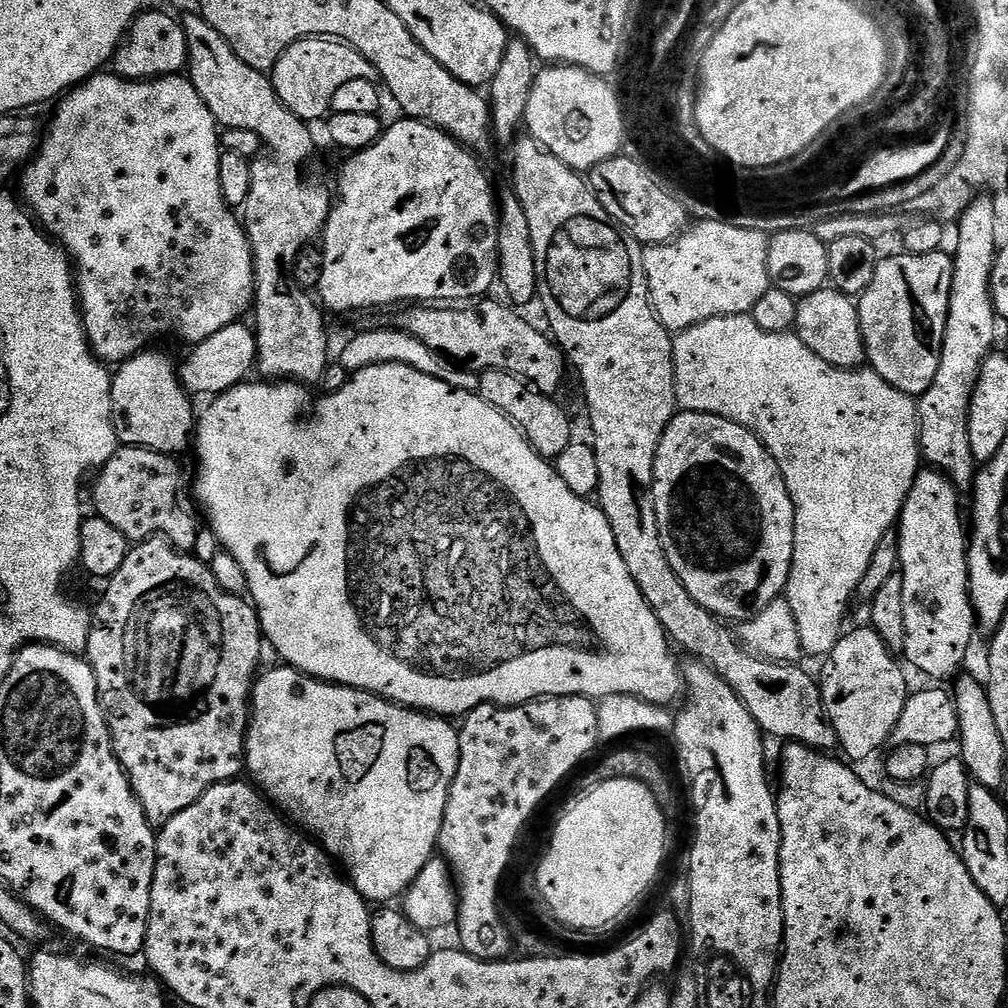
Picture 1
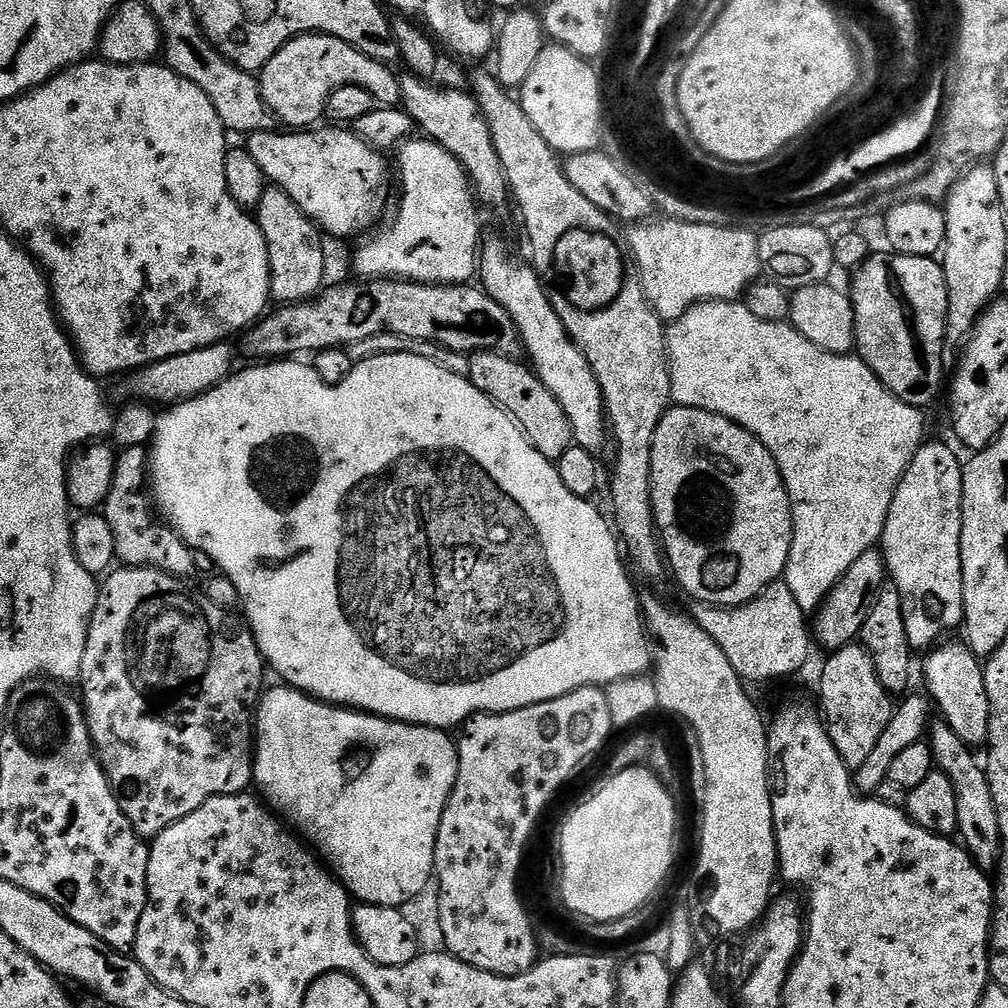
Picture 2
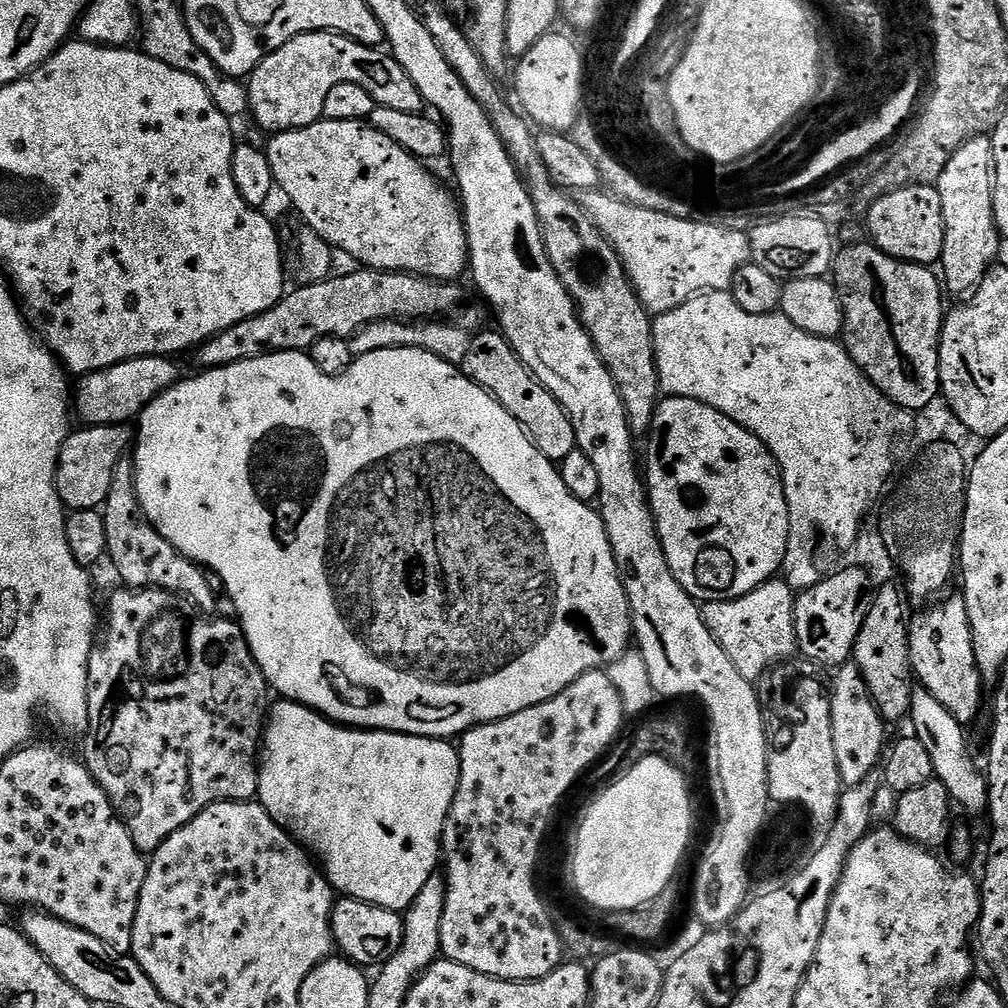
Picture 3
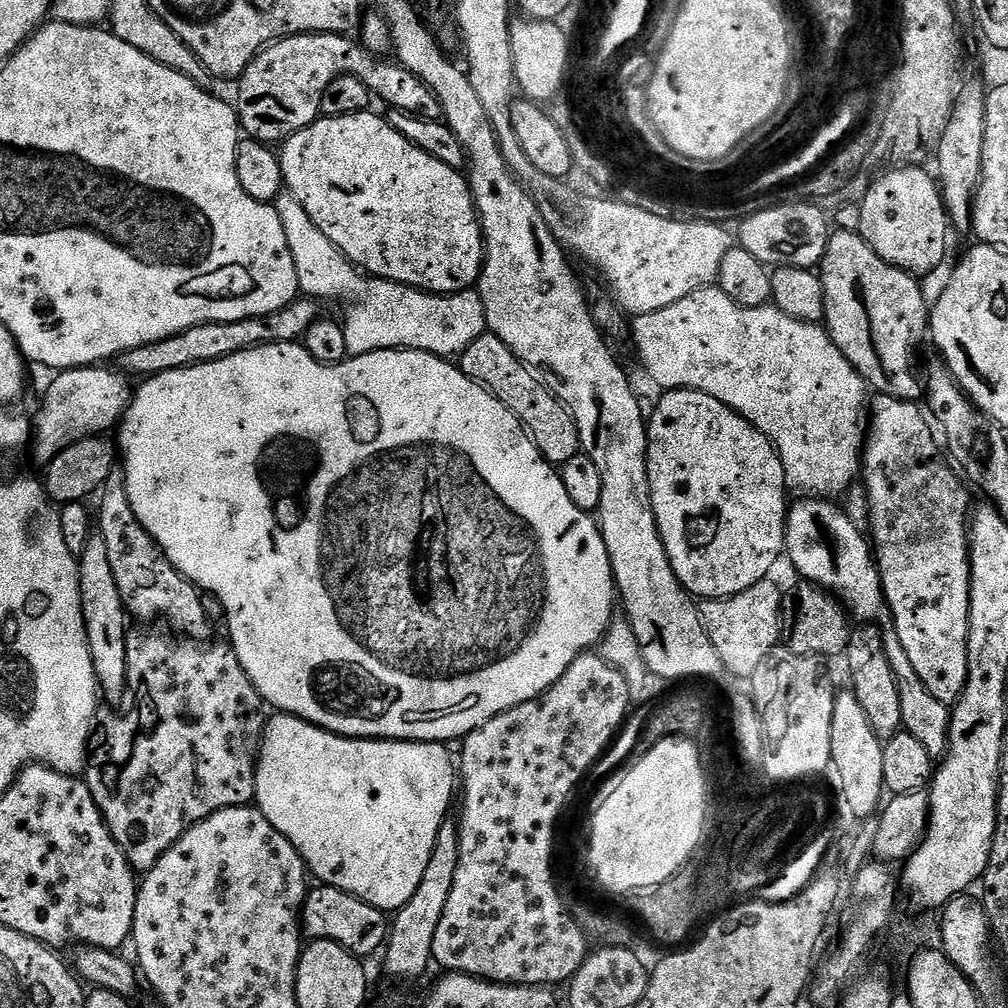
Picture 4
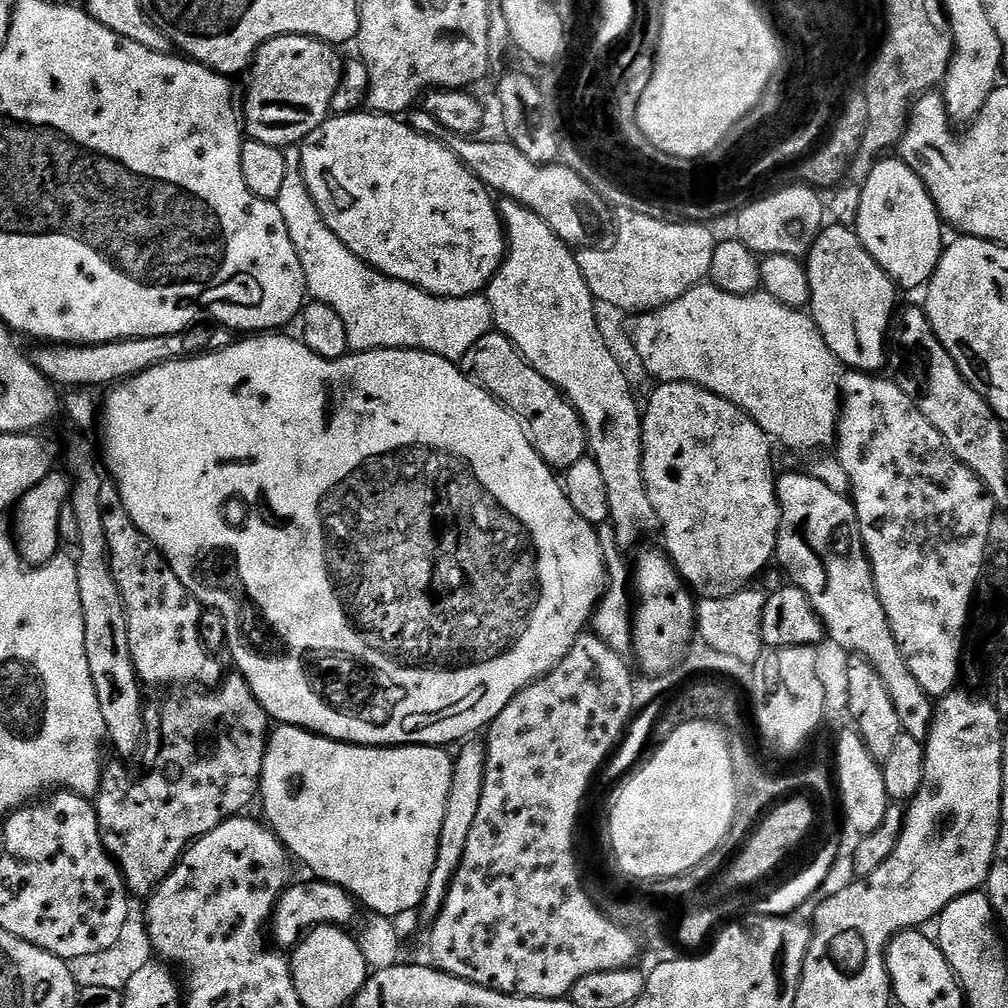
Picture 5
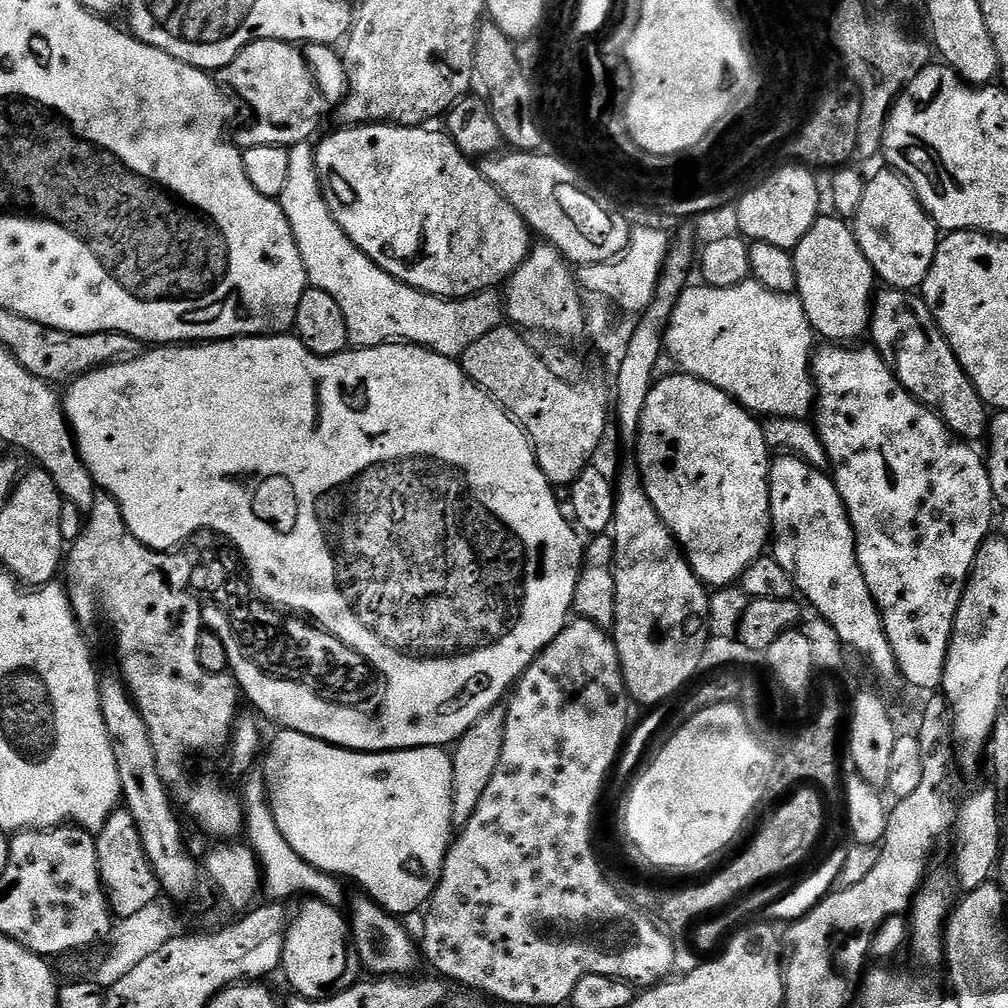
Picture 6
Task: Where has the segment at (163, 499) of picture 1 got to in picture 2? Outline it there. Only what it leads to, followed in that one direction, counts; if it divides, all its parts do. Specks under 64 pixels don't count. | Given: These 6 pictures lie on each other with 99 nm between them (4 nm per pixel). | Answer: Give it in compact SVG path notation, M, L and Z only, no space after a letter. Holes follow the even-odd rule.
M145 445L123 449L117 455L114 482L103 502L102 515L106 522L110 522L116 558L121 565L129 568L160 568L181 578L192 578L195 574L197 553L175 528L161 519L150 495L150 452Z

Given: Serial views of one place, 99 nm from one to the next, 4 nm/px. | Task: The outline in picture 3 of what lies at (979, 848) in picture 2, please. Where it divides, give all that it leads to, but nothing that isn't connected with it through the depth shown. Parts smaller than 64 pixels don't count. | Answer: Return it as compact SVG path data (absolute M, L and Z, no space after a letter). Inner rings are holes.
M919 686L912 689L912 705L908 711L908 720L910 725L912 724L911 735L916 736L918 742L922 742L922 747L930 753L930 762L934 766L932 775L942 782L942 786L946 786L949 801L972 816L983 817L988 811L988 777L981 769L979 772L972 761L972 752L968 749L968 736L964 733L967 732L965 725L960 724L958 718L954 718L954 714L950 714L950 710L946 710L946 706L942 706L942 702L938 702L938 698L930 694L930 690Z

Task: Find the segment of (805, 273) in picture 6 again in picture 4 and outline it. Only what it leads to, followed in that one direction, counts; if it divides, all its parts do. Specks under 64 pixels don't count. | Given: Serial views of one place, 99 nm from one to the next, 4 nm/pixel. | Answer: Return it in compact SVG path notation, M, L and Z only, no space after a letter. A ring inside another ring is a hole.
M839 230L828 237L818 275L824 291L823 323L850 366L879 395L919 401L922 380L912 369L912 351L930 332L930 300L920 289L921 281L874 254L859 232Z

